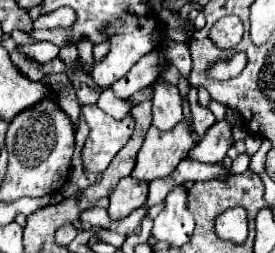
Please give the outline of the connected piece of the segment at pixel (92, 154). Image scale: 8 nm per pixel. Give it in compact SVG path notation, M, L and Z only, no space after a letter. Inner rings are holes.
M80 104L80 112L90 126L88 140L82 148L84 168L94 174L102 174L112 158L124 148L134 130L134 118L128 114L122 120L112 118L96 104Z

